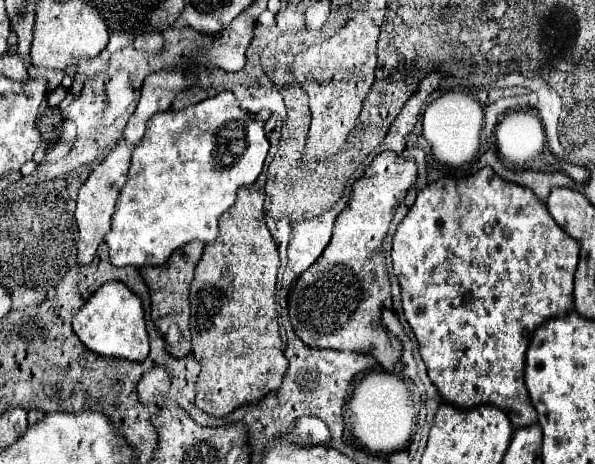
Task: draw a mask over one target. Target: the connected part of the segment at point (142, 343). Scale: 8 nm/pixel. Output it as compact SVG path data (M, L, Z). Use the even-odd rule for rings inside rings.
M109 281L101 289L97 289L81 307L81 311L73 317L73 329L91 351L103 357L143 361L149 353L149 335L143 319L143 303L121 281Z

